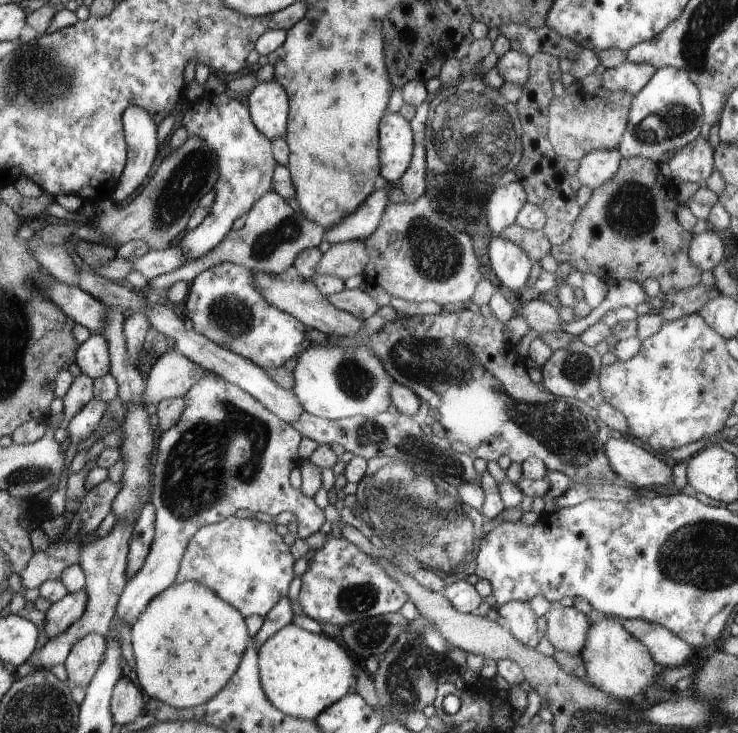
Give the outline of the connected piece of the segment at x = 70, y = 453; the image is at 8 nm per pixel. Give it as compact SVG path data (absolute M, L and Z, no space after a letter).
M94 398L88 402L72 419L68 420L67 432L70 433L70 446L66 450L65 462L70 465L72 458L77 452L77 445L90 437L92 432L99 426L105 411L107 410L108 403L104 403L99 399Z

